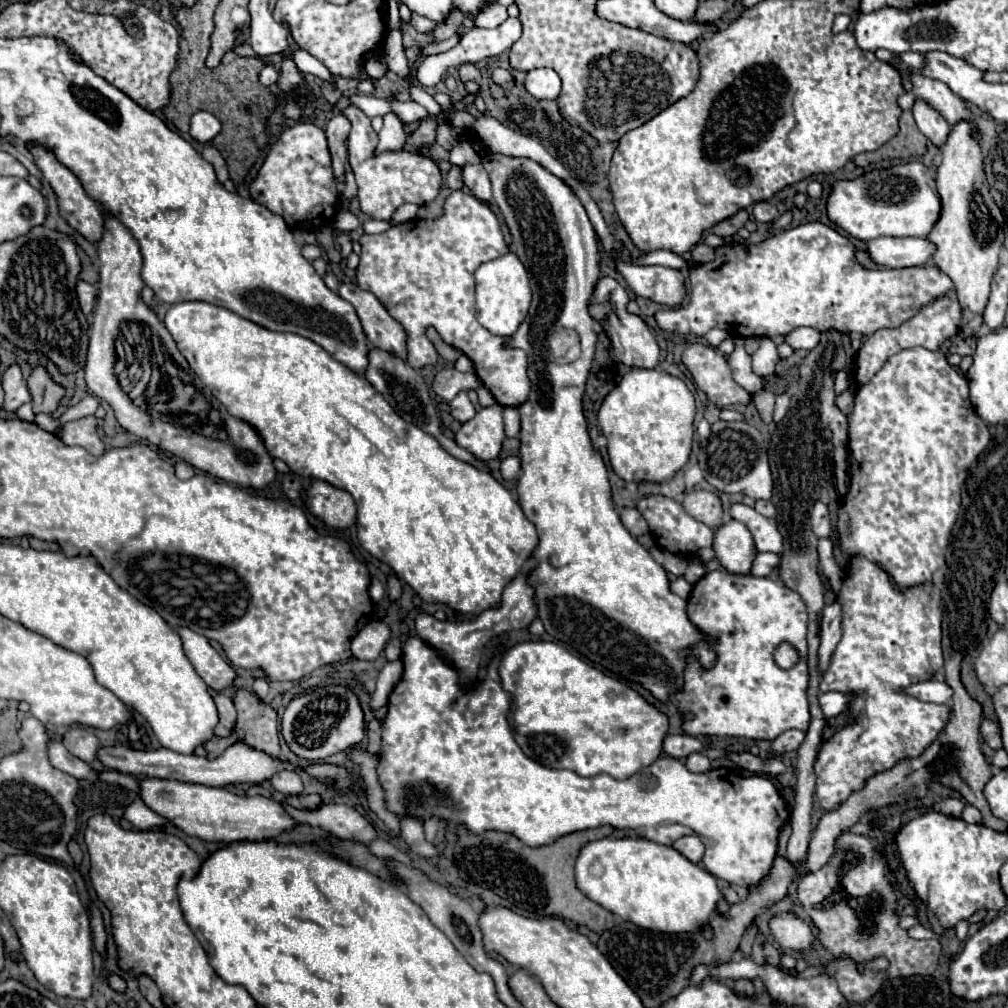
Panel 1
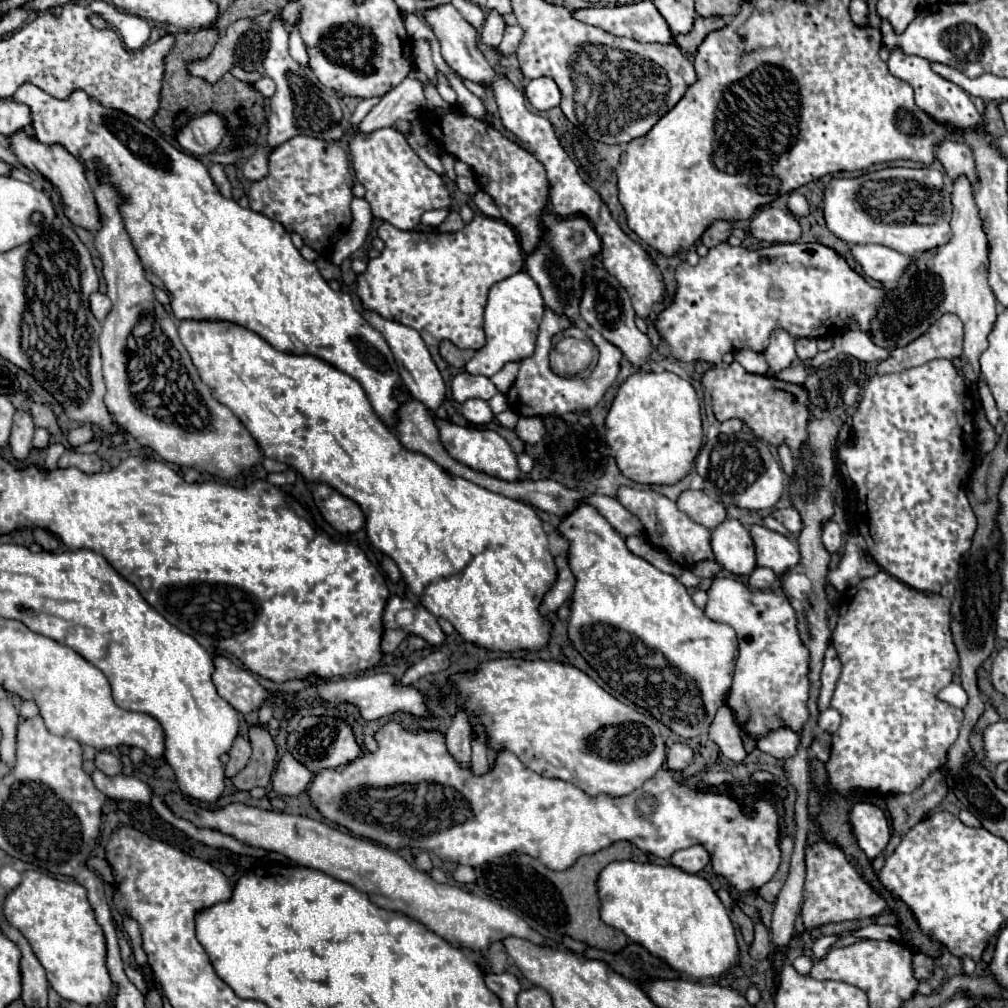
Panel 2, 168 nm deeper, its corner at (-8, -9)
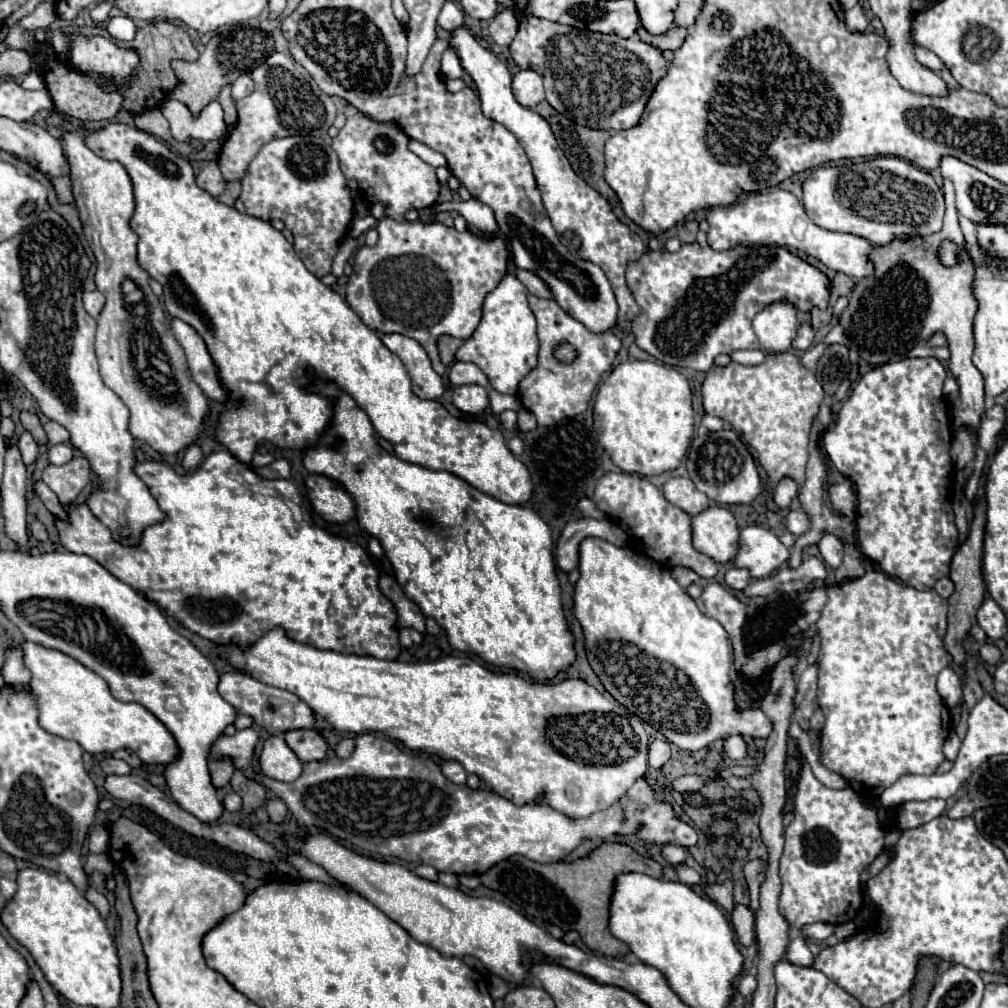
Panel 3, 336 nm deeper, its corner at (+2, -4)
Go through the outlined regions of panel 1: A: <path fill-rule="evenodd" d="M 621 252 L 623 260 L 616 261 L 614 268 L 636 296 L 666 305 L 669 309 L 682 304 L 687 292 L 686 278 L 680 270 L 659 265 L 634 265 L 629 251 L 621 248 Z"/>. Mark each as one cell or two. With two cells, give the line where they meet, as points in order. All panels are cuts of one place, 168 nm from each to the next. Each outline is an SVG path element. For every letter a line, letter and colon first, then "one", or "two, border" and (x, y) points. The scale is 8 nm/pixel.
A: one

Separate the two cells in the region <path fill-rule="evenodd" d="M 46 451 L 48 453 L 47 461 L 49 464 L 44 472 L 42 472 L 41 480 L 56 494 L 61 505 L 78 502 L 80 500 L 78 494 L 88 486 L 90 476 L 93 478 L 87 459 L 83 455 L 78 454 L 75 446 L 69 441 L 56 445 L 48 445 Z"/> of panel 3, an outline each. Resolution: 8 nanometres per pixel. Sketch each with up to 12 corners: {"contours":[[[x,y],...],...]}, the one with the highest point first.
{"contours":[[[69,441],[48,445],[48,463],[66,464],[77,453]],[[76,453],[66,464],[48,464],[42,481],[61,505],[78,502],[93,474]]]}

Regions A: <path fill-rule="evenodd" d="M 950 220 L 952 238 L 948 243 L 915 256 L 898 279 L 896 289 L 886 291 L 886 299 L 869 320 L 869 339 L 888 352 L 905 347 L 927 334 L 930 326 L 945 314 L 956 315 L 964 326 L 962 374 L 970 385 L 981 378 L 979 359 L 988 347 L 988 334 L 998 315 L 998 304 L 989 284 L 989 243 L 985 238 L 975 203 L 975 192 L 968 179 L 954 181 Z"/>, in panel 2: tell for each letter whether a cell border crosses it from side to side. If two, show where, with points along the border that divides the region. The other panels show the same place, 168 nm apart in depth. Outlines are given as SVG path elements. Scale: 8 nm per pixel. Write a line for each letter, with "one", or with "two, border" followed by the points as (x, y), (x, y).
A: one

